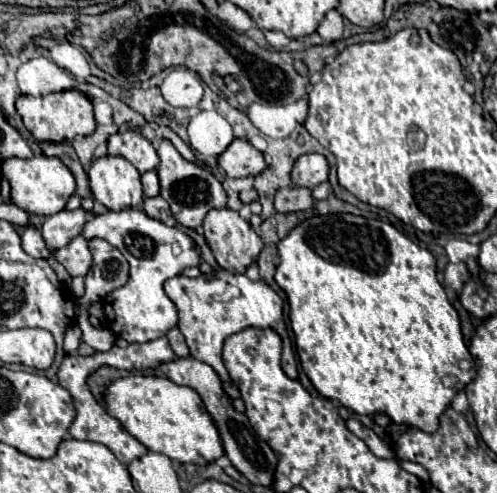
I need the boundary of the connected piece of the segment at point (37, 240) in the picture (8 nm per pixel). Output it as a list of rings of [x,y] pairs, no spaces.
[[[28,226],[26,230],[24,230],[24,236],[22,236],[24,240],[22,240],[22,248],[30,254],[30,256],[34,256],[34,258],[48,258],[50,254],[52,254],[52,250],[46,246],[46,242],[44,242],[44,238],[42,238],[42,234],[40,234],[40,230],[38,228],[34,228],[34,226]]]

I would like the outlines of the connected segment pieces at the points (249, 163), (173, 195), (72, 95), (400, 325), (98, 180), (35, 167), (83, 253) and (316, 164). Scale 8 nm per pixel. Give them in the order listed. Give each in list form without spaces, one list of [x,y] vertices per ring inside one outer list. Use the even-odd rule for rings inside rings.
[[[234,138],[232,144],[218,156],[218,166],[226,172],[228,178],[258,176],[264,168],[264,156],[248,140]]]
[[[160,140],[158,144],[158,156],[160,156],[160,166],[158,166],[158,178],[160,178],[160,196],[170,204],[172,216],[180,226],[186,228],[200,228],[204,216],[212,208],[224,208],[226,206],[226,192],[222,184],[206,170],[198,168],[192,162],[186,162],[180,152],[174,148],[170,140]]]
[[[64,90],[56,94],[46,94],[46,96],[20,96],[16,100],[16,110],[28,128],[28,132],[38,140],[38,142],[64,142],[74,140],[76,136],[88,136],[96,128],[94,112],[92,112],[92,102],[88,100],[86,94],[78,90]]]
[[[328,214],[328,216],[312,216],[300,222],[296,228],[288,232],[284,240],[278,242],[278,254],[280,264],[276,266],[274,280],[276,284],[286,292],[288,304],[290,304],[290,326],[296,336],[296,352],[302,364],[302,370],[314,384],[314,388],[328,400],[338,400],[348,410],[362,414],[362,416],[376,416],[386,414],[396,424],[410,424],[424,432],[432,432],[438,426],[440,414],[450,406],[452,398],[460,388],[464,388],[472,378],[476,376],[474,360],[464,344],[462,330],[460,330],[460,318],[454,306],[448,302],[448,296],[442,288],[442,284],[436,278],[436,260],[428,250],[422,250],[418,244],[414,244],[410,238],[406,238],[402,232],[398,232],[392,224],[376,220],[376,218],[364,218],[354,214]],[[446,378],[454,378],[454,384],[446,384]]]
[[[110,154],[94,158],[88,178],[94,200],[102,202],[108,210],[140,208],[144,202],[140,172],[126,158]]]
[[[34,156],[30,160],[20,160],[20,158],[8,158],[2,160],[2,172],[10,182],[10,200],[18,208],[30,214],[40,214],[40,216],[52,216],[60,210],[66,208],[68,198],[74,194],[76,182],[72,172],[58,160],[50,156]]]
[[[76,236],[66,246],[58,248],[54,258],[68,270],[70,276],[86,276],[92,266],[92,254],[84,236]]]
[[[304,154],[292,168],[292,182],[296,186],[314,188],[328,180],[328,160],[322,154]]]

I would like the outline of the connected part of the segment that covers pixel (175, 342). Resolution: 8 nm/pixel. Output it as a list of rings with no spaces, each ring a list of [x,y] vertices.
[[[172,328],[172,330],[166,334],[166,338],[170,340],[170,346],[172,346],[172,350],[174,350],[176,356],[186,358],[186,356],[190,354],[190,352],[188,352],[188,346],[186,346],[186,342],[184,342],[184,336],[182,336],[182,332],[180,332],[178,328]]]

